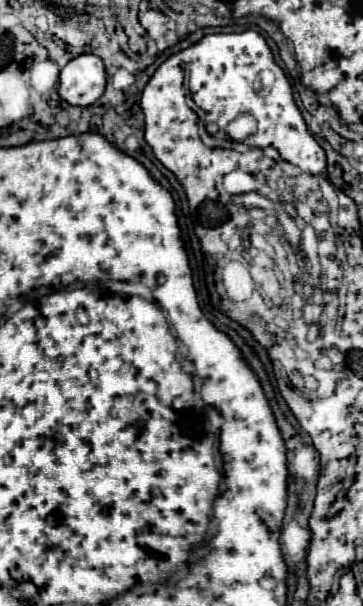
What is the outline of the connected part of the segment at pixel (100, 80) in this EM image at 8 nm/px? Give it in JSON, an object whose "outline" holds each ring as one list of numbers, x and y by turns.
{"outline":[[81,54,61,70,59,96,71,106,91,106,103,94,105,82,103,60,95,54]]}

